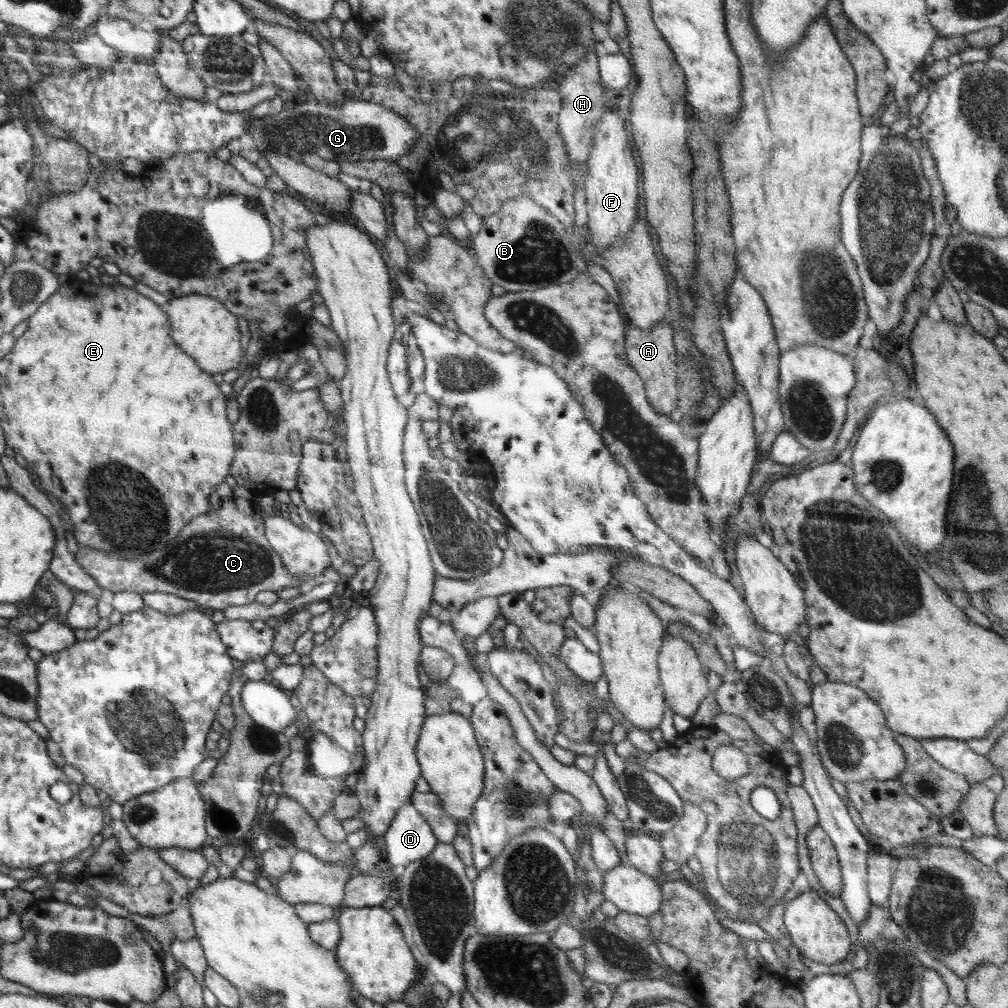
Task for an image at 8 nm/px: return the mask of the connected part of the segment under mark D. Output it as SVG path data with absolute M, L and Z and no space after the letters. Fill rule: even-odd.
M412 804L398 810L382 840L385 844L386 864L399 870L428 857L439 843L430 824Z

